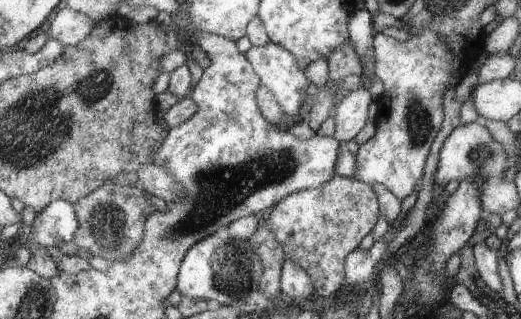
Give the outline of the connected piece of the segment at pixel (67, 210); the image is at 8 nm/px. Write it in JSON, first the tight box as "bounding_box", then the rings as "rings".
{"bounding_box":[32,199,79,248],"rings":[[[58,199],[48,205],[46,210],[36,214],[32,226],[34,228],[34,242],[48,248],[50,246],[60,246],[64,242],[72,242],[79,226],[79,218],[74,203]]]}

